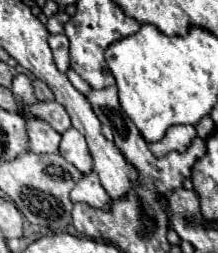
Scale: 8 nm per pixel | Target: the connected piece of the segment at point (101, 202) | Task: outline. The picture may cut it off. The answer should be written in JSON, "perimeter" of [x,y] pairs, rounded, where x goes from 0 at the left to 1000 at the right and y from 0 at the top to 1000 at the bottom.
{"perimeter":[[[431,676],[404,684],[404,692],[376,692],[376,708],[330,747],[321,787],[330,794],[385,794],[385,802],[450,818],[450,826],[486,826],[495,802],[505,802],[505,779],[477,755],[477,739],[459,731],[459,708]]]}

